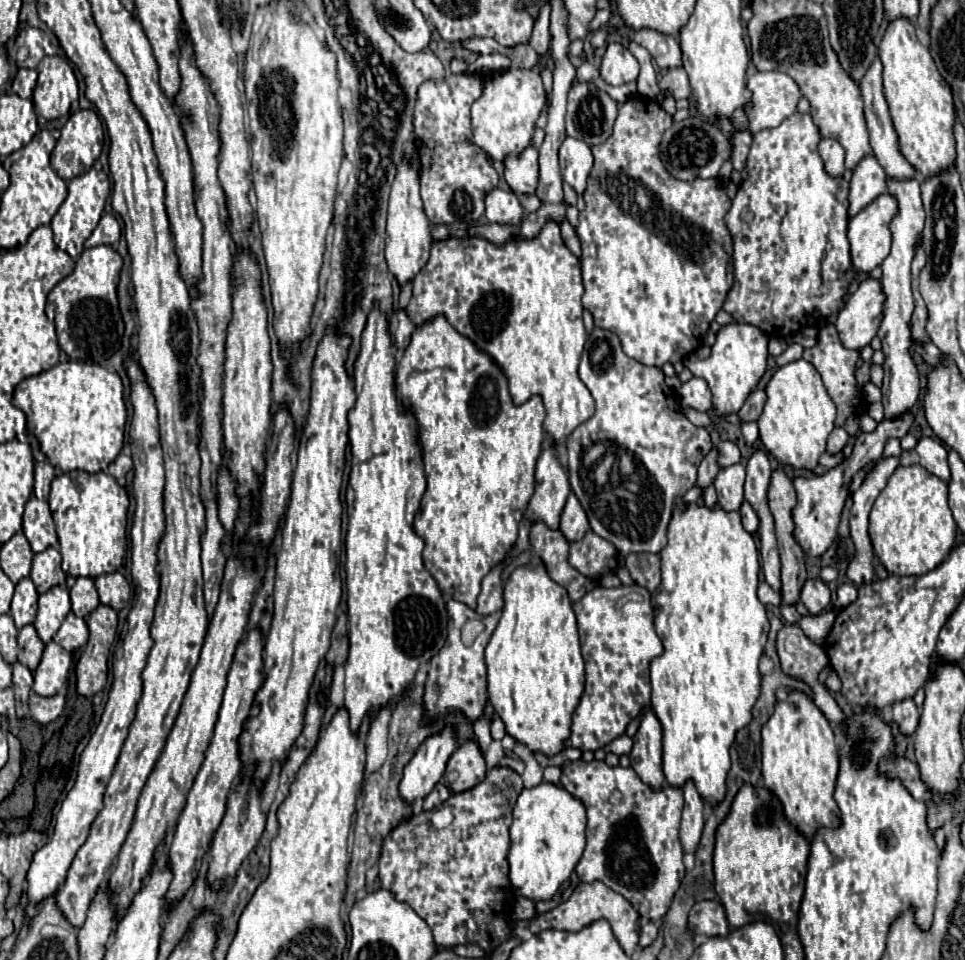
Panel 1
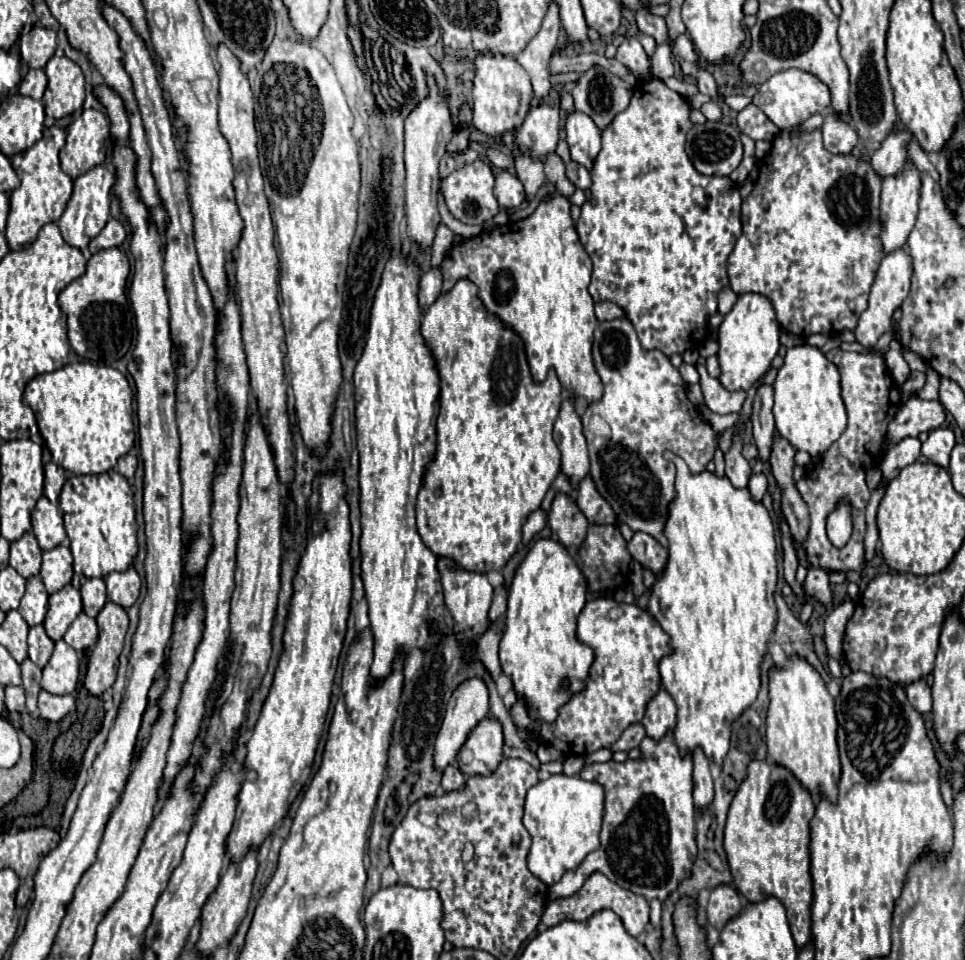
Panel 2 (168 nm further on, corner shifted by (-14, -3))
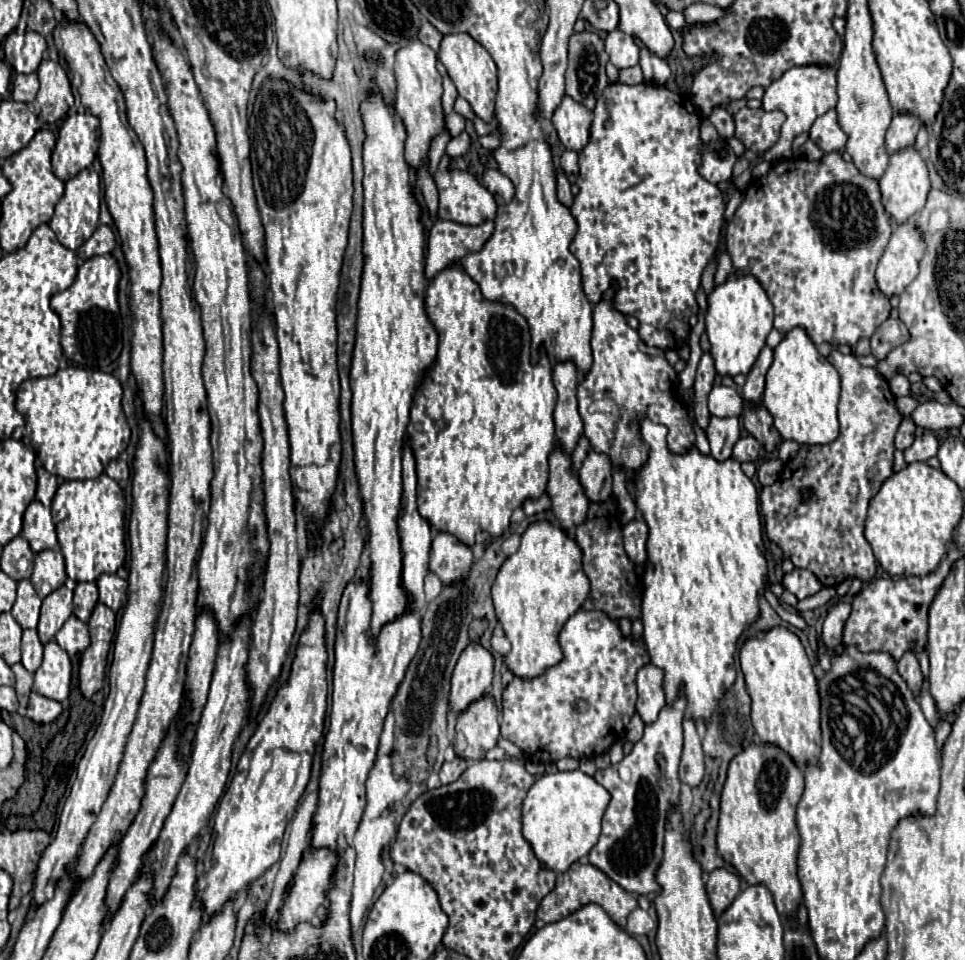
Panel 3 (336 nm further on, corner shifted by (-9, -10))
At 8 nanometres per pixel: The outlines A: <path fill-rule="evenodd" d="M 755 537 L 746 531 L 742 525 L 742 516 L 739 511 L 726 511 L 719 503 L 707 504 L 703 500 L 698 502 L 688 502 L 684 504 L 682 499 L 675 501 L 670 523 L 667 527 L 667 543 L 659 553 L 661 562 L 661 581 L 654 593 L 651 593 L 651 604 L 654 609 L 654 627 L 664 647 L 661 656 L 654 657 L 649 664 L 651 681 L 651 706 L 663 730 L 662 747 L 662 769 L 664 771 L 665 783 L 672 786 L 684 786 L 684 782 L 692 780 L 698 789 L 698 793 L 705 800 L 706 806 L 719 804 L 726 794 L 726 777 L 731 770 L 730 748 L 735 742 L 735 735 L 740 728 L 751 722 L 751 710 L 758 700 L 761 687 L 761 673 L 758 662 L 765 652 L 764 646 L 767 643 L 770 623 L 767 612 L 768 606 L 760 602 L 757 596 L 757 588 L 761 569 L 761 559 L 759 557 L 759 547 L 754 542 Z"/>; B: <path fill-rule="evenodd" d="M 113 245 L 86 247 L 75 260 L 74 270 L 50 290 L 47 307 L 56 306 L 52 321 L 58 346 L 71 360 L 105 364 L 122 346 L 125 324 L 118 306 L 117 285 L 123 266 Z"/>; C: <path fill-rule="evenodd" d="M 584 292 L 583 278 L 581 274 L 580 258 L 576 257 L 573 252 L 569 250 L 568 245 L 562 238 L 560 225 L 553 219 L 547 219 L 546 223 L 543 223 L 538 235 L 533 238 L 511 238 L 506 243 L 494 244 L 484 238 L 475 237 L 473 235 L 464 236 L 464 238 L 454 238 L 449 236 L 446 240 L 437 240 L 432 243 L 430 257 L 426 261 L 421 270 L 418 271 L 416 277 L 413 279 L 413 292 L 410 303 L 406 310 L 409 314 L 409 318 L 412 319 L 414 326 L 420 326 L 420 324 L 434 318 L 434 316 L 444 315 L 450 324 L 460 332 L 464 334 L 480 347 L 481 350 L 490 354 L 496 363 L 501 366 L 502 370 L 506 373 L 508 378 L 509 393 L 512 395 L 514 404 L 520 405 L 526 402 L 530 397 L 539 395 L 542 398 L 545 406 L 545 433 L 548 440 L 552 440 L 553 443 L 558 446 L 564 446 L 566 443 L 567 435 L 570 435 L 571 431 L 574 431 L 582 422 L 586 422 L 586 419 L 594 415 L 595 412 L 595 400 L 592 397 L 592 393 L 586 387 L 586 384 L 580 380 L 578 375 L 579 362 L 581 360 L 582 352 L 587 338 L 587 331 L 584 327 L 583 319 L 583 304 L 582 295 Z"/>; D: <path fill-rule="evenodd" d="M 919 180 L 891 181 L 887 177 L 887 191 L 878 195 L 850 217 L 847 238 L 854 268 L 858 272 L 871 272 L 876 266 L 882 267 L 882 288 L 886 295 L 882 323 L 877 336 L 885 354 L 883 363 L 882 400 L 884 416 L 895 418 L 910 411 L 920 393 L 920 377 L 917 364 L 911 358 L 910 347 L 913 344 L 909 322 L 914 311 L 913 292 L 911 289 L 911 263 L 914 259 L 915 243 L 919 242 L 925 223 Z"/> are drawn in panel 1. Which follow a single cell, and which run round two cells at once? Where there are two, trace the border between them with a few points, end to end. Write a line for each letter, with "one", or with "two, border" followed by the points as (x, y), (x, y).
A: one
B: one
C: one
D: two, border (887, 191), (896, 199), (897, 214), (889, 223), (891, 243), (881, 265)

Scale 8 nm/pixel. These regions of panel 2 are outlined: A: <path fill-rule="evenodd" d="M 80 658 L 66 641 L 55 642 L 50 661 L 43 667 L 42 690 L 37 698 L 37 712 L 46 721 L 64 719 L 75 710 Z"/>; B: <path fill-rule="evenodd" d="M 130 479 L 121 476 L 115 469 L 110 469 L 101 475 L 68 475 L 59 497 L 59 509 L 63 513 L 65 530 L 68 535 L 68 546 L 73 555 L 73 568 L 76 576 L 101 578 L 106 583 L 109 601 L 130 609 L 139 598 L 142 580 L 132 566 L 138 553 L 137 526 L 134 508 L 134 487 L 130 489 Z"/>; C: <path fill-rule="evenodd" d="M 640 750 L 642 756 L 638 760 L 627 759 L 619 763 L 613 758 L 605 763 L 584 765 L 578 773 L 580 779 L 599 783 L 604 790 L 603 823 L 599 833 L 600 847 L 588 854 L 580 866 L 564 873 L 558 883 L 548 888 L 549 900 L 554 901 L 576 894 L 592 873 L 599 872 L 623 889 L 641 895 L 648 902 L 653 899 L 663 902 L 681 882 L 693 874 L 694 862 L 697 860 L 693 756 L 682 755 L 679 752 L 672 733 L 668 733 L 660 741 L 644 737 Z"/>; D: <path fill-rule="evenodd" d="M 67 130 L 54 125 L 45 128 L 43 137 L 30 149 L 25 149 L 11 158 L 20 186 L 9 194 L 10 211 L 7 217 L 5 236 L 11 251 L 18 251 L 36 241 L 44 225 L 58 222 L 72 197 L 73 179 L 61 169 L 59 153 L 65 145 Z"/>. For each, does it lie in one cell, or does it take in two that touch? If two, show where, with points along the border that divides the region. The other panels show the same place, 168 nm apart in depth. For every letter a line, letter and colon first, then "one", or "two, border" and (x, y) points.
A: two, border (42, 690), (55, 694), (74, 694)
B: two, border (131, 566), (122, 571), (110, 572), (103, 579)
C: one
D: one

